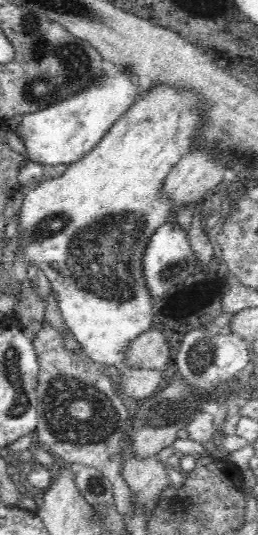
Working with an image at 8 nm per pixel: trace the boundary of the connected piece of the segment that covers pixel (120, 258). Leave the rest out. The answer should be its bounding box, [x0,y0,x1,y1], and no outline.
[18,84,203,370]

